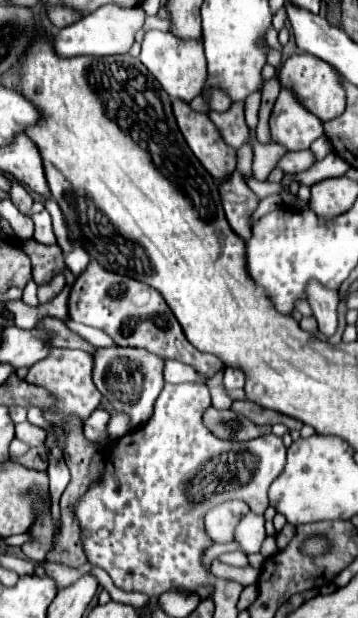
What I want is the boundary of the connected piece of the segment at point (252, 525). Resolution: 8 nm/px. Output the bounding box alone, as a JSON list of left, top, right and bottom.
[235,514,265,554]

